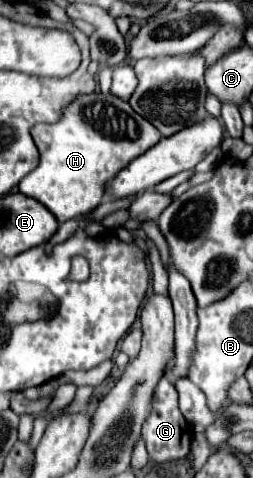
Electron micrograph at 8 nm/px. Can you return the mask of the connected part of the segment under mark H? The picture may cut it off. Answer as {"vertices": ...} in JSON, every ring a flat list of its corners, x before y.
{"vertices":[[111,93,77,95,57,123,35,125,31,137,39,149,39,165,19,183,19,191,43,203,59,223,73,217,91,213,105,193,105,183,121,171,131,159,153,147,161,135,159,131,139,117,127,101]]}

